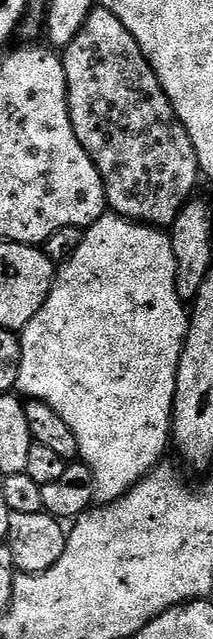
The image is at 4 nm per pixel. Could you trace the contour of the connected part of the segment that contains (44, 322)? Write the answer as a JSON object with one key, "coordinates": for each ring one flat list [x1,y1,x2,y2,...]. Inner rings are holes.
{"coordinates":[[105,212,93,226,84,230,84,239,82,244,78,244,78,252,74,252,74,256,70,256,70,260,59,267,46,304,36,313,34,320,30,320,30,324,24,326,20,334,22,372,18,376,19,393,28,394,24,396,29,399,38,398,50,404,50,408,54,408,54,412,58,412,58,416,66,420,70,432,74,432,74,440,78,440,80,458,84,465,89,466,94,472,97,503,107,504,119,500,123,494,130,492,130,488,138,485,154,467,161,465,163,458,160,457,170,450,174,392,178,384,178,368,188,335,189,317,186,303,181,300,176,291,176,261,171,237,163,229,142,222,131,222,129,218,124,218,120,214]]}

